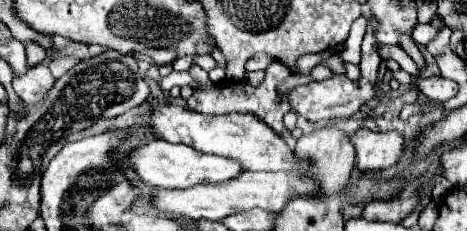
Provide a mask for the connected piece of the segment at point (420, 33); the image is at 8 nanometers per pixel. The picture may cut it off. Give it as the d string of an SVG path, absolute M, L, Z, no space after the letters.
M436 17L432 25L418 25L418 29L414 29L412 33L412 41L414 43L420 43L420 45L426 45L430 39L436 37L436 33L444 27L444 23Z

